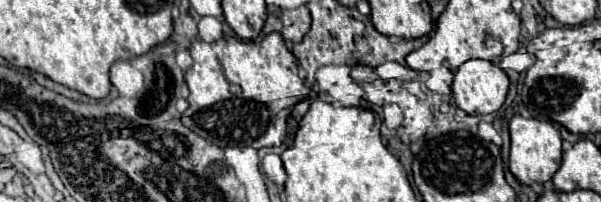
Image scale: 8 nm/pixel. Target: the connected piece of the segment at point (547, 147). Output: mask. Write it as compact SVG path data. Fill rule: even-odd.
M516 115L510 121L510 171L522 185L546 183L562 163L562 139L558 129L548 121L524 119Z

